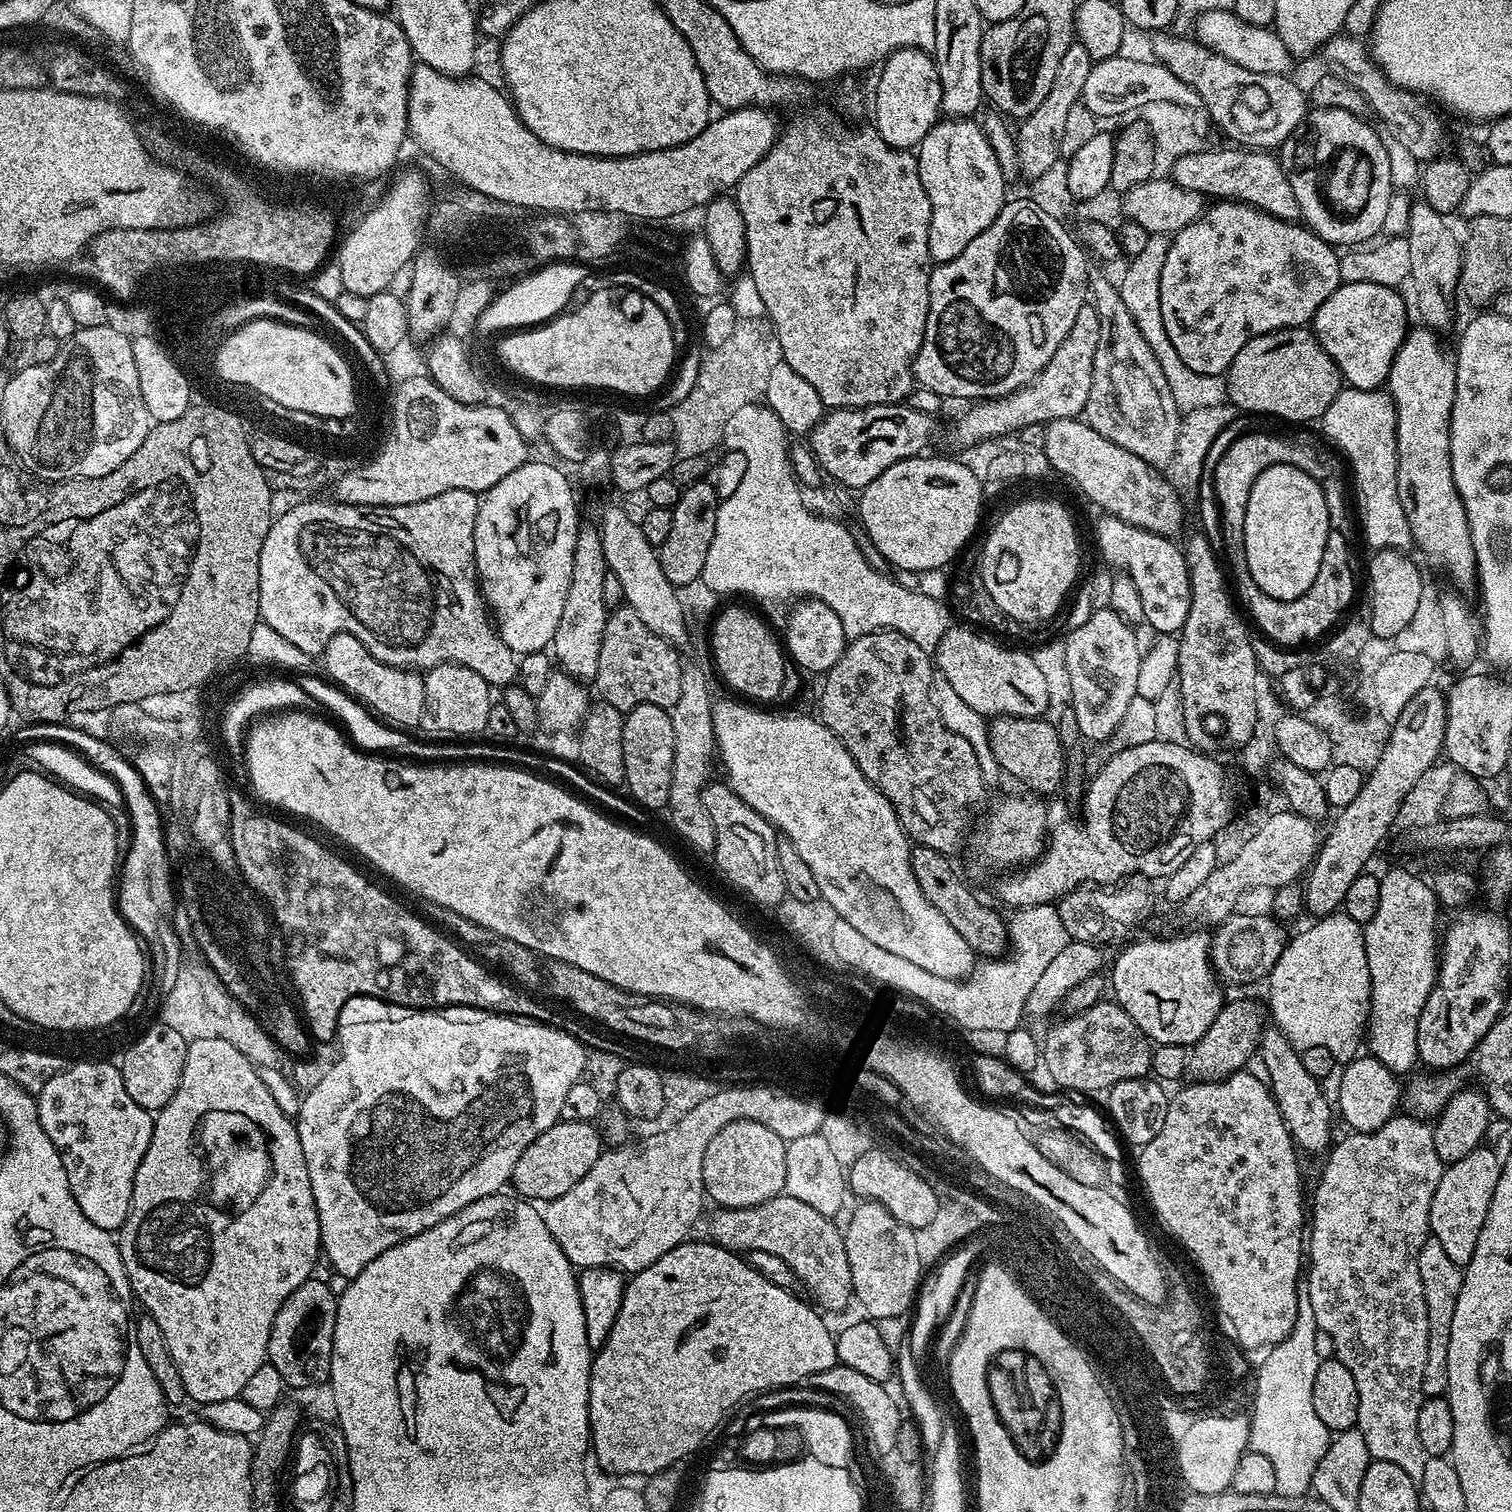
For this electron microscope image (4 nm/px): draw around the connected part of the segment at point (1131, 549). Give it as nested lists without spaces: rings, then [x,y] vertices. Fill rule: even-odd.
[[[1104,514],[1100,518],[1101,520],[1096,524],[1096,544],[1100,547],[1106,563],[1113,564],[1113,569],[1128,572],[1130,578],[1134,580],[1139,597],[1142,598],[1147,626],[1152,627],[1156,634],[1179,633],[1190,614],[1190,578],[1183,547],[1179,543],[1175,544],[1175,539],[1140,529],[1138,526],[1131,525],[1130,522],[1120,521],[1118,517]]]

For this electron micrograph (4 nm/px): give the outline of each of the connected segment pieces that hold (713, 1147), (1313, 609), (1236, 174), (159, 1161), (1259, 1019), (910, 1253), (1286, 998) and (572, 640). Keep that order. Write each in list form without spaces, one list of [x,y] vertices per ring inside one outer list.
[[[735,1120],[730,1126],[722,1126],[714,1138],[706,1146],[706,1158],[702,1158],[702,1178],[704,1190],[709,1201],[721,1208],[745,1208],[758,1206],[770,1198],[784,1192],[786,1182],[786,1150],[787,1143],[770,1126],[762,1126],[762,1122],[753,1120]]]
[[[1251,430],[1249,432],[1245,432],[1245,434],[1238,440],[1236,440],[1228,450],[1226,450],[1225,454],[1222,455],[1221,461],[1218,462],[1218,466],[1217,468],[1214,470],[1214,490],[1216,491],[1216,504],[1219,508],[1219,513],[1220,513],[1220,534],[1222,537],[1222,547],[1224,546],[1224,552],[1223,555],[1226,557],[1227,560],[1227,556],[1228,555],[1228,560],[1230,563],[1232,563],[1232,572],[1234,575],[1236,575],[1236,588],[1235,591],[1238,593],[1239,596],[1239,592],[1240,591],[1240,596],[1239,599],[1242,601],[1243,604],[1243,600],[1244,599],[1244,604],[1243,607],[1246,609],[1247,612],[1247,608],[1248,607],[1248,612],[1247,615],[1250,617],[1251,620],[1251,616],[1252,615],[1252,620],[1251,623],[1253,625],[1255,625],[1254,623],[1257,624],[1258,627],[1261,628],[1261,630],[1259,630],[1261,633],[1263,633],[1263,635],[1265,637],[1268,638],[1268,640],[1271,641],[1271,643],[1275,644],[1275,645],[1279,645],[1279,646],[1304,646],[1302,644],[1306,643],[1307,640],[1316,640],[1319,638],[1320,635],[1323,634],[1324,631],[1327,630],[1328,627],[1331,626],[1332,623],[1335,622],[1336,619],[1341,619],[1341,617],[1343,617],[1345,615],[1345,613],[1342,611],[1342,609],[1340,609],[1340,604],[1296,604],[1296,608],[1284,608],[1284,600],[1276,600],[1274,601],[1273,604],[1264,604],[1264,599],[1267,598],[1267,594],[1256,585],[1256,583],[1254,582],[1254,578],[1250,578],[1250,570],[1248,569],[1248,567],[1246,566],[1246,550],[1244,549],[1244,511],[1246,510],[1246,502],[1248,501],[1248,499],[1250,498],[1250,486],[1254,486],[1254,482],[1256,481],[1256,479],[1258,478],[1258,474],[1262,474],[1262,470],[1266,470],[1267,468],[1269,468],[1271,466],[1271,464],[1293,464],[1294,466],[1298,466],[1299,468],[1301,468],[1302,470],[1306,470],[1307,472],[1309,472],[1309,474],[1311,474],[1315,480],[1324,482],[1327,481],[1328,477],[1329,477],[1329,465],[1324,465],[1322,461],[1319,460],[1318,457],[1315,456],[1314,453],[1312,452],[1307,452],[1306,449],[1303,448],[1302,445],[1300,444],[1295,444],[1294,441],[1292,440],[1279,440],[1278,437],[1276,436],[1271,436],[1270,433],[1268,432],[1258,432],[1258,430]]]
[[[1209,146],[1203,152],[1183,154],[1174,162],[1170,179],[1178,186],[1194,190],[1205,198],[1249,204],[1261,208],[1266,214],[1274,214],[1274,218],[1299,221],[1301,215],[1298,198],[1294,198],[1290,178],[1286,178],[1279,159],[1268,150],[1249,150],[1243,146],[1227,147]]]
[[[198,1038],[189,1043],[186,1066],[182,1066],[182,1082],[178,1082],[174,1098],[170,1098],[170,1102],[155,1113],[150,1146],[146,1146],[146,1154],[142,1154],[142,1162],[138,1162],[138,1174],[134,1174],[128,1217],[118,1230],[120,1257],[132,1295],[139,1307],[141,1304],[144,1307],[141,1309],[158,1322],[158,1330],[162,1330],[162,1338],[166,1338],[170,1358],[174,1358],[174,1366],[178,1366],[178,1375],[186,1385],[188,1400],[197,1400],[200,1404],[224,1404],[240,1397],[242,1386],[246,1386],[246,1381],[258,1371],[258,1366],[267,1361],[270,1330],[278,1310],[282,1310],[282,1302],[286,1302],[286,1298],[290,1298],[290,1294],[294,1294],[294,1290],[298,1290],[298,1286],[302,1286],[302,1282],[309,1280],[317,1271],[316,1259],[319,1261],[322,1256],[318,1210],[314,1190],[310,1190],[310,1174],[306,1170],[306,1158],[302,1154],[295,1119],[284,1114],[274,1102],[257,1069],[257,1065],[230,1041]]]
[[[1246,998],[1227,1001],[1220,1008],[1218,1017],[1214,1018],[1203,1038],[1191,1047],[1187,1062],[1187,1077],[1200,1083],[1223,1080],[1229,1074],[1241,1071],[1259,1049],[1260,1036],[1265,1027],[1266,1008],[1261,1001],[1258,1003]]]
[[[863,1201],[857,1203],[848,1228],[843,1229],[844,1245],[846,1246],[847,1262],[850,1265],[850,1276],[852,1284],[853,1299],[860,1304],[869,1319],[876,1322],[885,1322],[890,1318],[902,1315],[907,1309],[911,1309],[918,1294],[922,1280],[924,1267],[918,1260],[916,1249],[915,1229],[898,1222],[892,1214],[882,1207],[880,1203]]]
[[[1337,910],[1328,916],[1319,917],[1305,932],[1289,939],[1281,957],[1267,974],[1268,1000],[1266,1008],[1270,1020],[1282,1034],[1286,1034],[1297,1050],[1310,1046],[1327,1044],[1348,1044],[1352,1036],[1361,1035],[1362,1029],[1368,1023],[1370,1010],[1370,962],[1366,962],[1366,946],[1364,945],[1364,930],[1354,918],[1347,916],[1343,910]]]
[[[581,527],[574,546],[574,574],[570,574],[570,591],[566,593],[566,607],[562,610],[562,622],[554,630],[550,645],[551,655],[559,671],[579,682],[595,681],[598,670],[598,650],[602,650],[602,634],[610,609],[602,600],[602,585],[608,573],[608,563],[602,554],[600,533],[595,527]]]

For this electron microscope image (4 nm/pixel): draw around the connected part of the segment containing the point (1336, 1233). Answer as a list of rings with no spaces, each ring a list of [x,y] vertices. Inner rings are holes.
[[[1407,1114],[1392,1116],[1373,1132],[1352,1132],[1345,1140],[1339,1140],[1331,1145],[1326,1156],[1328,1161],[1316,1184],[1316,1193],[1310,1196],[1310,1231],[1306,1236],[1306,1283],[1310,1306],[1314,1306],[1317,1329],[1327,1332],[1334,1340],[1335,1359],[1340,1360],[1342,1366],[1350,1370],[1350,1374],[1354,1374],[1354,1383],[1358,1385],[1356,1428],[1366,1440],[1371,1459],[1394,1462],[1394,1466],[1402,1466],[1402,1470],[1406,1470],[1412,1480],[1419,1482],[1429,1457],[1422,1450],[1422,1441],[1418,1439],[1418,1410],[1426,1399],[1422,1390],[1422,1370],[1426,1370],[1428,1357],[1428,1319],[1426,1298],[1422,1294],[1422,1278],[1418,1274],[1418,1250],[1422,1250],[1422,1246],[1430,1239],[1430,1202],[1434,1202],[1434,1190],[1438,1190],[1438,1178],[1442,1178],[1446,1165],[1438,1158],[1438,1150],[1434,1150],[1432,1124]]]

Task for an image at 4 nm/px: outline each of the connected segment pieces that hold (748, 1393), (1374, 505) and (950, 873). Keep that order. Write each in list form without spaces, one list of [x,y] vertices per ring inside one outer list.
[[[689,1239],[683,1244],[674,1246],[674,1250],[670,1250],[666,1254],[662,1254],[662,1258],[655,1260],[650,1266],[646,1266],[641,1272],[635,1273],[625,1283],[624,1293],[620,1296],[620,1309],[618,1310],[618,1318],[614,1318],[614,1326],[610,1330],[610,1334],[606,1338],[606,1342],[598,1349],[595,1349],[592,1358],[592,1373],[590,1374],[590,1398],[588,1399],[588,1434],[590,1437],[590,1452],[596,1460],[608,1472],[613,1472],[616,1476],[640,1476],[650,1477],[658,1471],[670,1466],[674,1462],[683,1460],[690,1457],[692,1451],[711,1434],[712,1431],[719,1429],[724,1423],[725,1416],[729,1415],[739,1405],[741,1400],[746,1400],[755,1397],[757,1394],[770,1392],[773,1389],[787,1389],[789,1386],[796,1386],[800,1380],[801,1382],[807,1381],[810,1374],[818,1374],[822,1370],[830,1370],[837,1364],[836,1359],[836,1337],[833,1329],[828,1329],[824,1325],[825,1317],[807,1299],[799,1300],[795,1295],[795,1291],[783,1288],[782,1286],[774,1286],[774,1282],[766,1282],[766,1278],[762,1278],[762,1274],[758,1274],[758,1270],[754,1270],[748,1265],[747,1259],[743,1255],[726,1250],[722,1246],[709,1242],[707,1239],[695,1240]]]
[[[1341,387],[1322,417],[1324,432],[1348,455],[1352,480],[1356,483],[1354,508],[1358,513],[1358,528],[1364,531],[1369,549],[1394,548],[1408,550],[1414,541],[1406,510],[1398,502],[1398,458],[1396,457],[1396,403],[1387,391]]]
[[[916,844],[912,849],[910,866],[914,870],[914,878],[918,880],[918,890],[926,894],[926,902],[933,904],[939,912],[966,938],[973,952],[980,958],[998,958],[1009,951],[1008,929],[1005,917],[995,907],[983,904],[970,889],[964,885],[964,880],[952,869],[952,864],[945,853],[930,850],[930,846]]]

